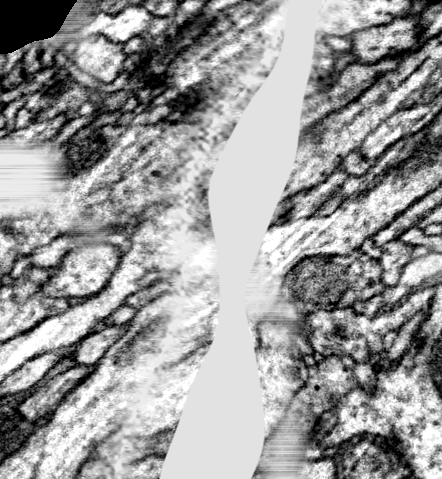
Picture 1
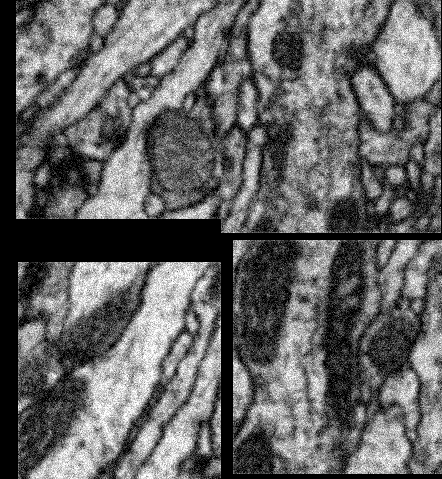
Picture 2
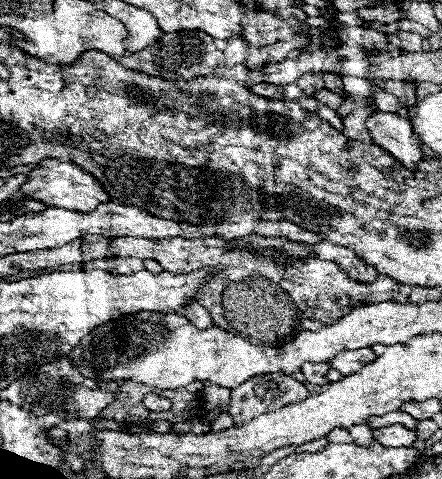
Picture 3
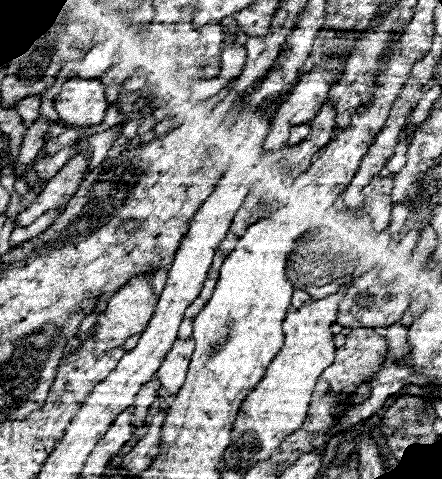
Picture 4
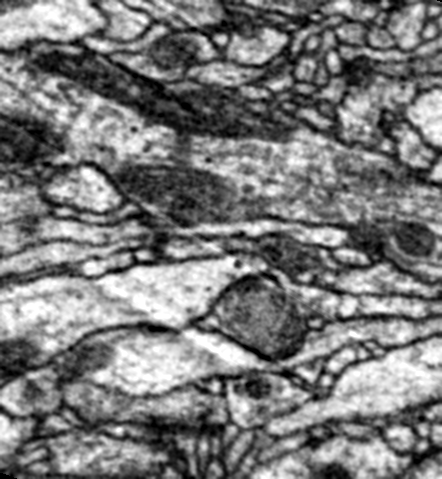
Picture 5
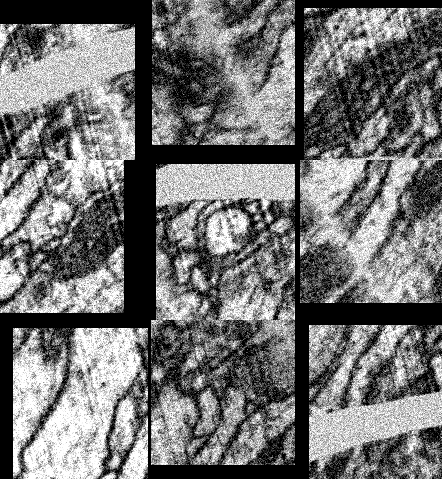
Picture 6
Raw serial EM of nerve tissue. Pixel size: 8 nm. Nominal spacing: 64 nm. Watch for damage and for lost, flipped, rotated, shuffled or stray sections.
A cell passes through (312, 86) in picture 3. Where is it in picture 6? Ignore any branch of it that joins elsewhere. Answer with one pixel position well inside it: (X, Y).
(184, 260)

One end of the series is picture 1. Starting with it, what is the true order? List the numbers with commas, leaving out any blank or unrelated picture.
1, 4, 6, 5, 2, 3

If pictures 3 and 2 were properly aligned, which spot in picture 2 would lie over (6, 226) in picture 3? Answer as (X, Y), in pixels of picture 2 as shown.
(174, 467)

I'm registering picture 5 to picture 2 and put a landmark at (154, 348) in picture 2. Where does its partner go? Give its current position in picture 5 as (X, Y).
(111, 286)

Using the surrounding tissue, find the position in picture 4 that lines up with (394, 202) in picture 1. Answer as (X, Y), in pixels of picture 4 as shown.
(350, 150)

